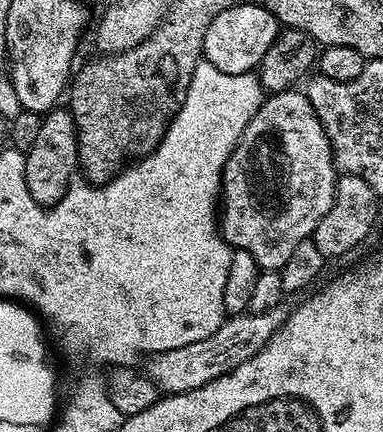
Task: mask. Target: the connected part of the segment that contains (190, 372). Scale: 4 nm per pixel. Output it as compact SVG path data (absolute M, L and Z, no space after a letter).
M283 305L270 308L257 314L245 312L225 317L224 323L206 340L194 340L194 344L183 345L182 348L170 348L161 354L151 355L147 359L146 373L157 391L165 395L194 392L194 388L202 388L202 384L210 384L210 380L218 380L218 376L226 376L238 364L246 364L250 356L254 356L278 332L285 320L286 310Z

